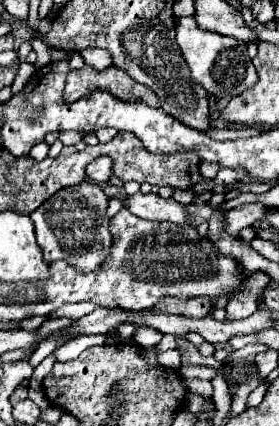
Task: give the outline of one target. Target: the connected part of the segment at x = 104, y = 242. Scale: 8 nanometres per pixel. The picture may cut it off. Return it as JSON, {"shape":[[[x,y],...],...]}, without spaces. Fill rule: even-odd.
{"shape":[[[83,180],[81,184],[61,188],[49,200],[45,200],[43,206],[31,212],[29,218],[35,224],[37,244],[43,250],[45,262],[67,260],[77,272],[101,270],[113,246],[113,236],[109,230],[111,218],[107,216],[107,208],[109,198],[101,190],[101,186]]]}

